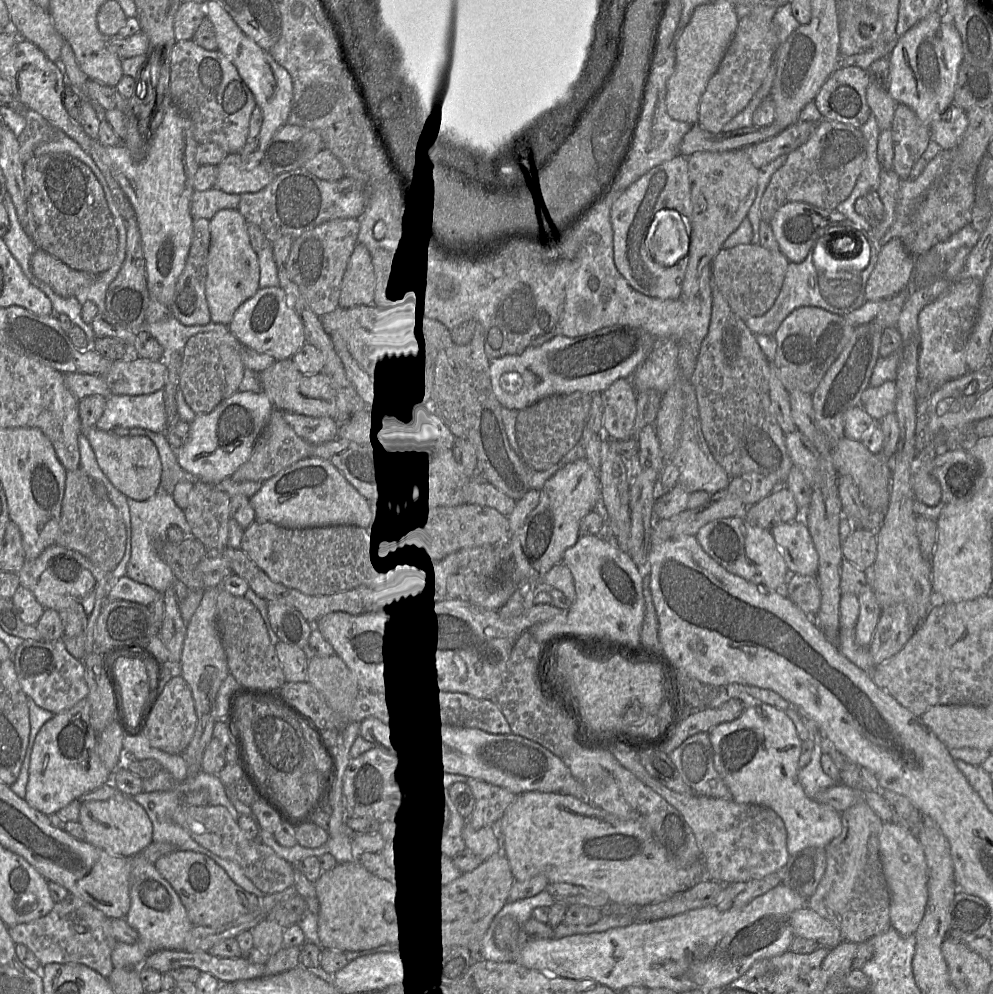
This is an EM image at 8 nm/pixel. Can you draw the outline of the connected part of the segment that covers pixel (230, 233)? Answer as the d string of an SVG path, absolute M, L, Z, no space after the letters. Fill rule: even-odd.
M223 209L210 220L206 299L211 321L228 326L236 309L259 289L260 267L250 243L247 221L238 209Z

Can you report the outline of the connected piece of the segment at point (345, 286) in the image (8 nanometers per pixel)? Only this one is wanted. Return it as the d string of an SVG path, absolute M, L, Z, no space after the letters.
M357 243L343 276L339 307L373 305L375 290L376 278L371 255L365 245Z

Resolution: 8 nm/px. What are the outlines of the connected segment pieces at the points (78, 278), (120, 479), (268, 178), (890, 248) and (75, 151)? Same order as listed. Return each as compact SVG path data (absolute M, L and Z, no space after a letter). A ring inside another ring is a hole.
M36 248L31 258L31 267L40 281L62 297L75 296L81 287L90 284L95 277L70 268L40 248Z
M81 426L81 434L88 439L103 473L123 495L143 501L160 490L162 463L158 448L149 438L129 435L119 437L112 431L100 430L95 426Z
M240 153L228 154L217 166L214 188L229 194L256 193L275 178L261 164L246 167Z
M894 238L877 253L875 267L866 283L866 300L884 300L895 296L910 285L916 258Z
M62 130L57 131L56 138L53 141L40 144L34 151L34 155L41 155L45 153L68 153L72 155L91 169L102 187L108 187L103 174L91 156L88 155L75 140L65 134Z

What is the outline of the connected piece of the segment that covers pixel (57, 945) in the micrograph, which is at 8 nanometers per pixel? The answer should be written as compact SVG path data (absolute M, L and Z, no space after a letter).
M70 893L64 900L55 903L47 915L10 927L8 932L15 944L23 944L34 953L42 967L50 963L83 964L104 978L114 969L111 953L118 941L111 933L110 919Z

